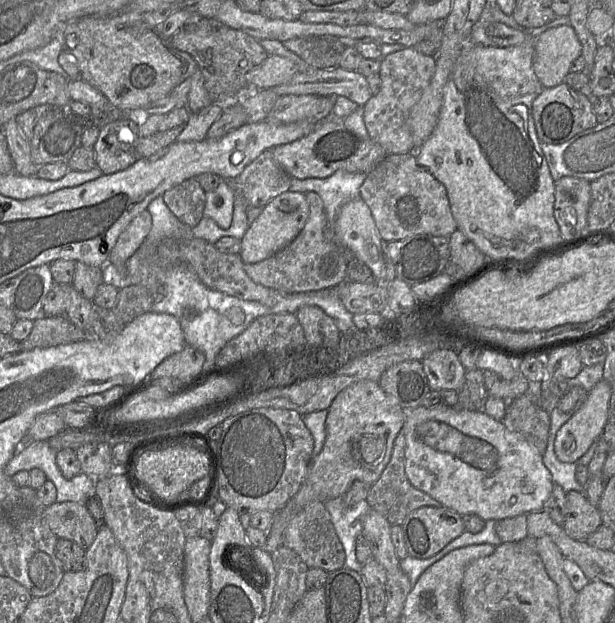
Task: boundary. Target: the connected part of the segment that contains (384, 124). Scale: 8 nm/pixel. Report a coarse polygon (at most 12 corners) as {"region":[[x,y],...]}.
{"region":[[414,47],[381,58],[381,87],[363,106],[369,138],[414,152],[409,116],[436,58]]}

